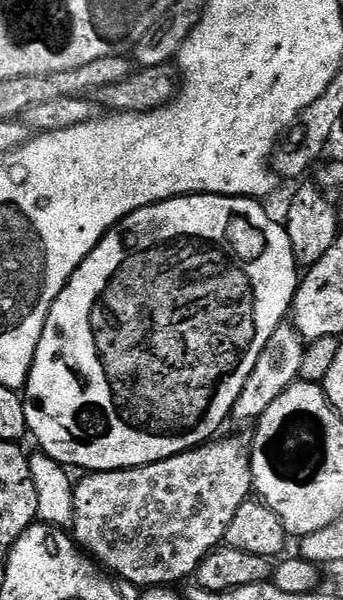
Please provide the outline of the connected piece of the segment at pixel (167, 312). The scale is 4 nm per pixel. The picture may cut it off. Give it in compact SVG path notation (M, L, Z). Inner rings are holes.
M180 195L133 211L98 242L92 253L88 253L48 313L24 388L26 429L42 446L39 447L41 454L52 457L67 469L83 467L81 470L86 473L125 471L128 467L143 467L191 451L219 434L222 422L231 418L244 381L248 381L252 369L256 369L256 361L264 345L268 345L268 337L272 337L275 329L291 314L300 282L300 264L294 260L286 228L262 206L261 202L232 195Z

